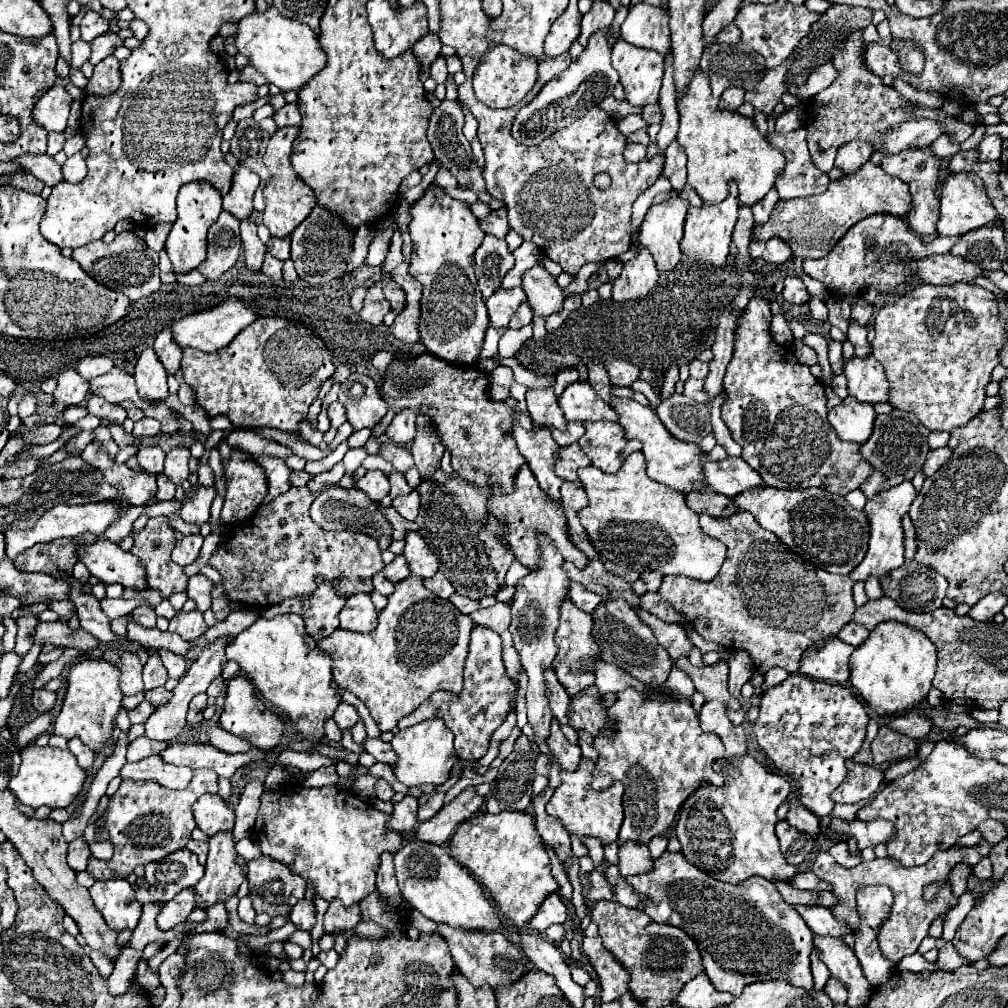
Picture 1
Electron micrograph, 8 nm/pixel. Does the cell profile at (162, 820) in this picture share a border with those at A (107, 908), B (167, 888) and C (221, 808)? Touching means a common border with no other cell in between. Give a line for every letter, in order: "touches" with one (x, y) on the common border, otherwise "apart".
A: touches (111, 878)
B: touches (164, 856)
C: touches (195, 803)

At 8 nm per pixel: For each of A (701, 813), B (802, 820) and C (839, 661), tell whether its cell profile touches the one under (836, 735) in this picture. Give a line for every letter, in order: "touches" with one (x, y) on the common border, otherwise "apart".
A: touches (791, 783)
B: touches (805, 806)
C: touches (822, 680)

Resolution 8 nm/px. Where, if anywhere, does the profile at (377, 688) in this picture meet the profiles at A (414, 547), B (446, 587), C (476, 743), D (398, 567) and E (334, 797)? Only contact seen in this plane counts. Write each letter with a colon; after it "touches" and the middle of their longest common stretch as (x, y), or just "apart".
A: touches (417, 576)
B: touches (433, 592)
C: touches (446, 690)
D: touches (403, 579)
E: apart

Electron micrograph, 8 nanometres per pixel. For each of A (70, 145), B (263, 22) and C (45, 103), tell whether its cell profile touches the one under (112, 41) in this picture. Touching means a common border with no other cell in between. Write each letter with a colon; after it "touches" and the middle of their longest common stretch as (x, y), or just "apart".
A: apart
B: apart
C: apart

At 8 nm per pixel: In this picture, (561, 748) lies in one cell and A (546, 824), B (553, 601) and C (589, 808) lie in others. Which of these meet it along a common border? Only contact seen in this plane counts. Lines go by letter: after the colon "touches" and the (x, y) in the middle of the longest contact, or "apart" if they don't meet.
A: apart
B: touches (549, 747)
C: touches (576, 768)

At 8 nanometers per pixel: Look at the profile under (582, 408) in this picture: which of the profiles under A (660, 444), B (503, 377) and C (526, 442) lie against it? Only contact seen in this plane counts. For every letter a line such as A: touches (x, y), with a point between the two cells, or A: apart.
A: touches (615, 410)
B: apart
C: apart

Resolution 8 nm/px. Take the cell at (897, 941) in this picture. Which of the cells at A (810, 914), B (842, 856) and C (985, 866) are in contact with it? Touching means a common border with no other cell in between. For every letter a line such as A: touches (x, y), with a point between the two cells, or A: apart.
A: touches (841, 919)
B: touches (840, 864)
C: touches (979, 861)

